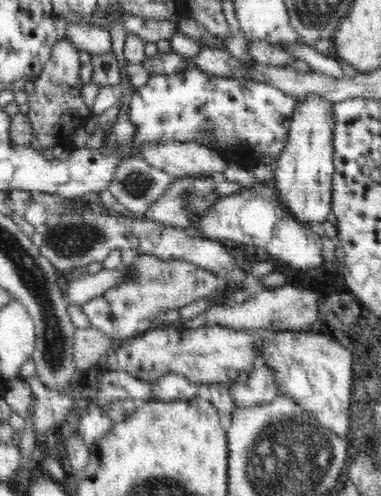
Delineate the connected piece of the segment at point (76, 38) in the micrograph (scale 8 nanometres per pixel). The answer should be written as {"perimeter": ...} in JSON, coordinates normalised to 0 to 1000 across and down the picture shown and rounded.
{"perimeter":[[[178,42],[173,77],[215,107],[276,109],[294,105],[294,81],[286,58],[228,44],[199,48]]]}

